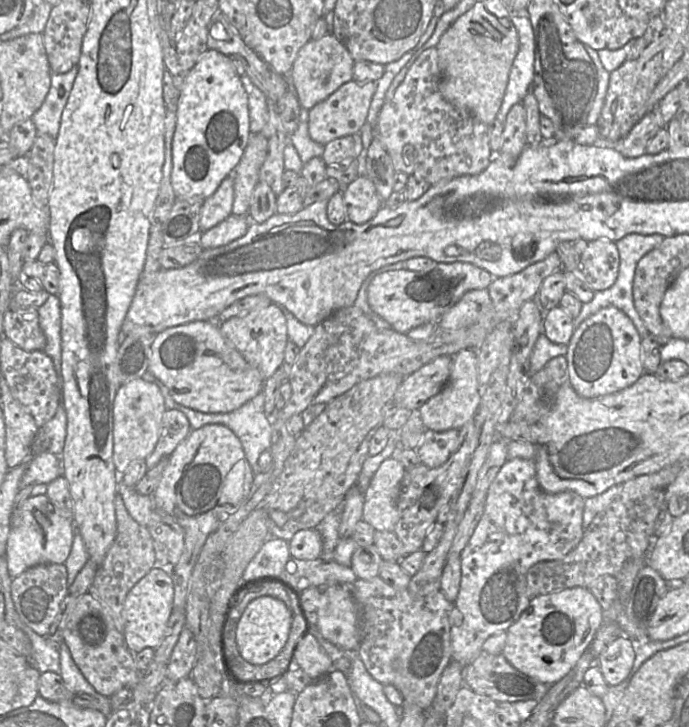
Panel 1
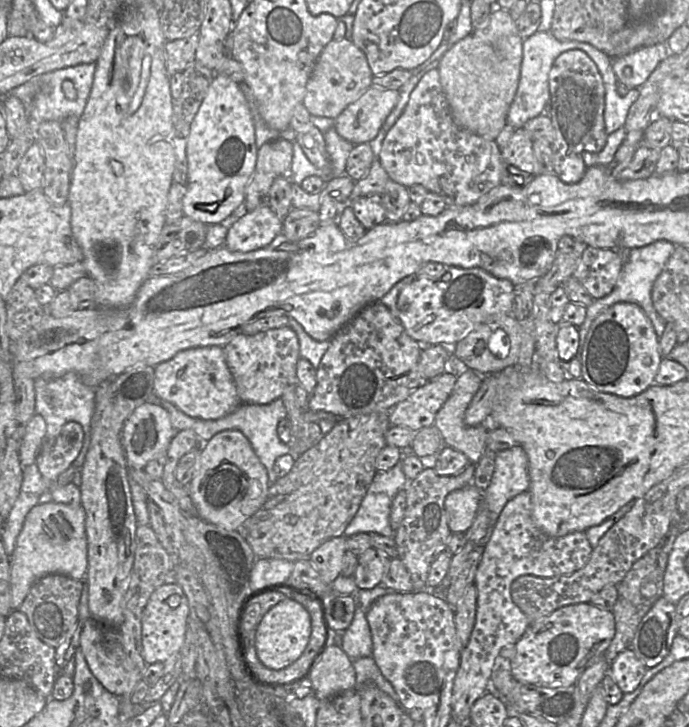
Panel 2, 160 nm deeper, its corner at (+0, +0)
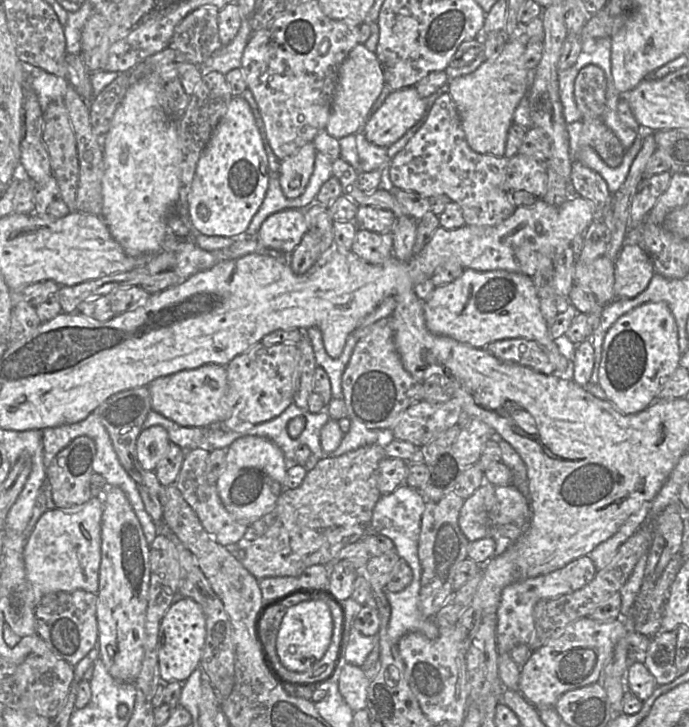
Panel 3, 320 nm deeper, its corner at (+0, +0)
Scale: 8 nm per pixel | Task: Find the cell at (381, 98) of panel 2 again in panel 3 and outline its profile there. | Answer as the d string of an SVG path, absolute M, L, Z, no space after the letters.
M415 87L393 90L360 132L369 142L387 149L419 122L426 111L426 100Z

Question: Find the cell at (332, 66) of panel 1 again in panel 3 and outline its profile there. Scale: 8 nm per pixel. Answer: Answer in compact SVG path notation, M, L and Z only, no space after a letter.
M357 44L339 67L326 132L337 139L360 132L385 85L383 70L376 54L363 44Z

